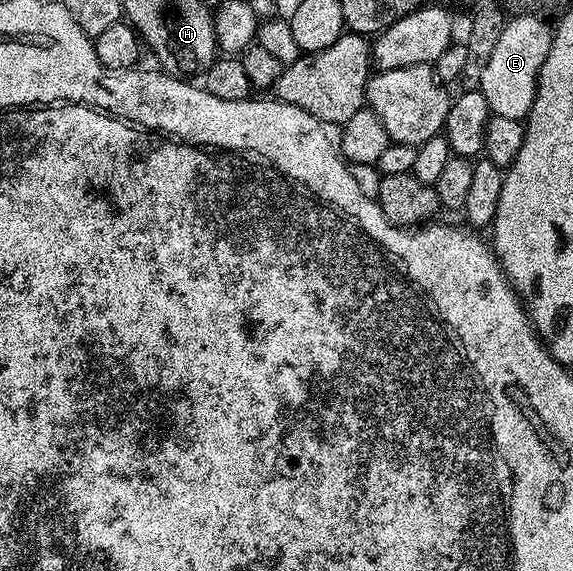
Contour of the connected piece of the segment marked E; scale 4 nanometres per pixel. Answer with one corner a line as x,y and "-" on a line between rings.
512,17
505,24
498,43
492,45
490,60
482,70
478,86
493,114
515,121
524,121
527,118
536,98
536,80
547,63
543,59
547,47
548,32
545,32
544,25
540,22
529,17

